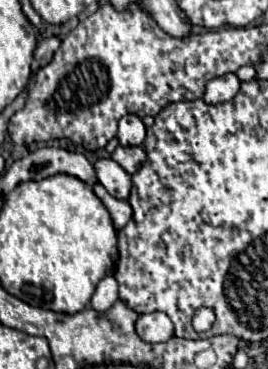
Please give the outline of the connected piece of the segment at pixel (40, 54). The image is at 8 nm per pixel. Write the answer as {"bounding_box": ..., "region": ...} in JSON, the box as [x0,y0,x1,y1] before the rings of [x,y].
{"bounding_box":[34,36,62,68],"region":[[[50,36],[50,38],[44,38],[44,40],[38,44],[38,48],[36,48],[36,52],[34,52],[34,58],[40,62],[40,68],[46,66],[46,64],[50,64],[54,52],[60,48],[60,42],[62,42],[60,36]]]}

